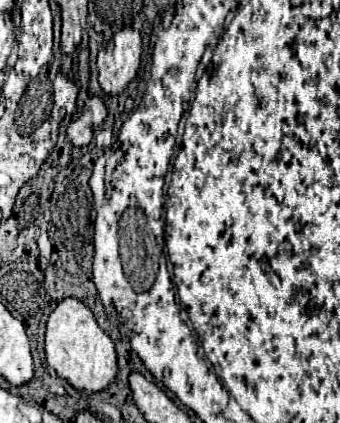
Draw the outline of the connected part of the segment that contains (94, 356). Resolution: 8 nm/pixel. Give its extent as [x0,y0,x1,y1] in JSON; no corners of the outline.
[45,298,117,392]

